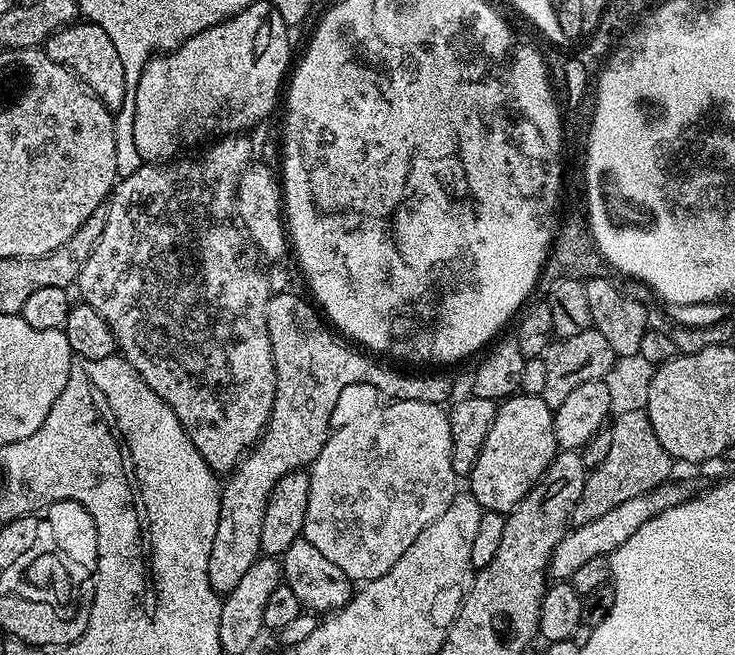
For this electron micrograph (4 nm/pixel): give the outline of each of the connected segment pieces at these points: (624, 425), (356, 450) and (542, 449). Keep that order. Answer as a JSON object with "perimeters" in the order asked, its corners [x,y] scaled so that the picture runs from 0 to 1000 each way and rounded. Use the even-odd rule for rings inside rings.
{"perimeters":[[[[878,624],[842,631],[831,643],[830,655],[834,663],[830,687],[824,699],[801,719],[792,742],[792,756],[786,759],[778,780],[780,802],[808,797],[808,791],[824,785],[824,779],[835,779],[841,766],[852,766],[852,760],[863,760],[868,754],[879,754],[916,725],[914,695],[901,681],[901,675],[895,675],[895,663],[890,663],[890,650],[884,650],[884,638]]],[[[533,611],[532,614],[522,614],[518,623],[512,623],[507,629],[495,629],[491,635],[471,643],[461,653],[463,649],[448,664],[444,681],[438,681],[438,693],[433,693],[433,699],[422,711],[419,721],[422,760],[416,766],[416,797],[414,798],[411,818],[412,823],[422,827],[422,834],[427,834],[427,840],[433,840],[433,846],[449,852],[449,858],[454,858],[454,864],[460,864],[460,870],[471,875],[475,885],[499,889],[525,876],[533,869],[536,858],[541,858],[541,852],[547,852],[547,846],[555,838],[558,827],[563,827],[563,821],[569,821],[569,815],[581,800],[596,792],[610,777],[615,762],[622,757],[623,745],[620,745],[620,739],[623,739],[623,730],[618,724],[618,711],[615,710],[612,644],[610,643],[608,627],[600,618],[586,617],[585,614]]],[[[712,602],[693,605],[676,621],[667,663],[661,663],[650,705],[645,705],[639,728],[641,757],[650,765],[657,780],[695,782],[739,730],[758,689],[754,629],[743,620],[740,606]]]]}

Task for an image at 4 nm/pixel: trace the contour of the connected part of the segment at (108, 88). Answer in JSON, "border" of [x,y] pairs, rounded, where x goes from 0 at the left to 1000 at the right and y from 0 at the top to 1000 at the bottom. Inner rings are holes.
{"border":[[[124,34],[95,37],[91,43],[72,49],[57,72],[68,89],[73,89],[73,95],[88,98],[106,116],[110,125],[147,163],[148,171],[162,171],[167,159],[177,151],[177,130],[171,125],[171,107],[166,107],[166,89],[161,89],[161,76],[155,72],[155,64],[150,64],[150,52],[144,52],[139,40]]]}

